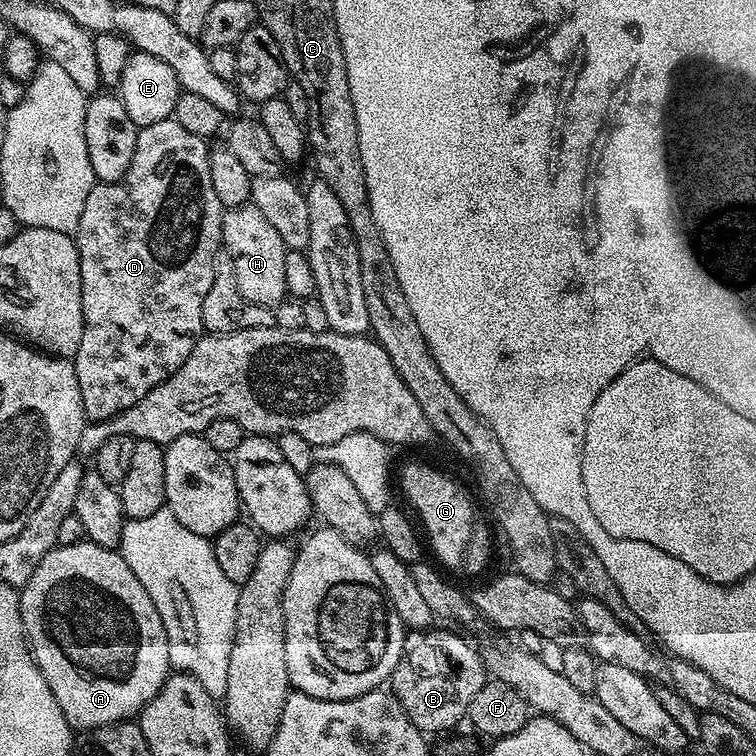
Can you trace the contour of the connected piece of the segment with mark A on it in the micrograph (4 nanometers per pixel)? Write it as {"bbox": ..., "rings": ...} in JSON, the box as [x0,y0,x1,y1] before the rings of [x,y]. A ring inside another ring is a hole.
{"bbox":[19,538,170,730],"rings":[[[85,538],[70,546],[57,546],[42,558],[38,570],[34,570],[30,582],[19,589],[20,617],[24,627],[24,639],[28,641],[28,650],[31,652],[38,670],[42,670],[42,678],[46,678],[46,686],[50,686],[50,694],[58,698],[58,706],[62,706],[62,714],[66,714],[66,722],[73,730],[91,730],[101,728],[107,724],[118,724],[121,720],[132,720],[139,717],[140,712],[162,690],[162,686],[168,681],[170,675],[170,650],[166,638],[166,626],[162,626],[162,618],[150,602],[150,594],[146,594],[146,586],[134,578],[134,570],[126,566],[126,562],[120,557],[119,551],[114,548],[103,548]]]}

